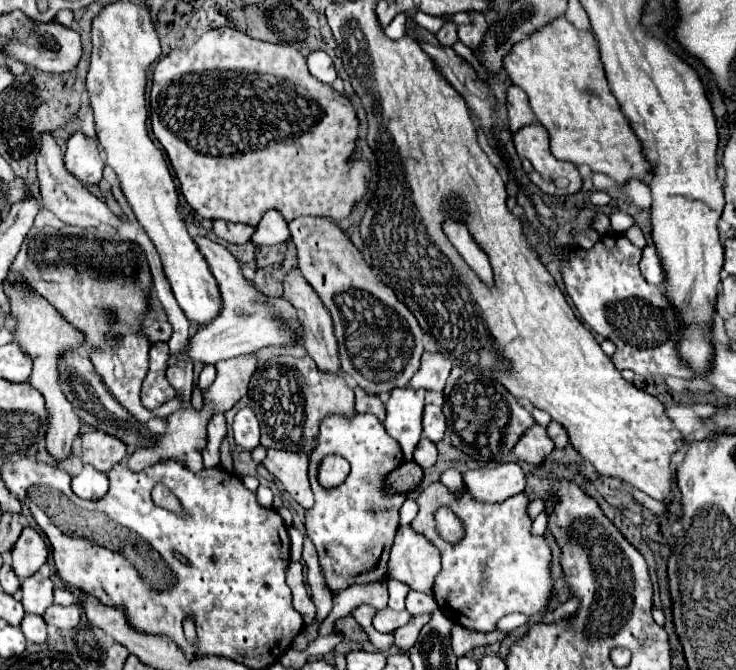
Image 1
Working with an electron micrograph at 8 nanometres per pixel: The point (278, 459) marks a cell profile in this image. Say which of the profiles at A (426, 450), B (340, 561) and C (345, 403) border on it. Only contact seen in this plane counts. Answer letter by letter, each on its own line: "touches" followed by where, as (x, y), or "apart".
A: apart
B: touches (310, 484)
C: touches (289, 451)

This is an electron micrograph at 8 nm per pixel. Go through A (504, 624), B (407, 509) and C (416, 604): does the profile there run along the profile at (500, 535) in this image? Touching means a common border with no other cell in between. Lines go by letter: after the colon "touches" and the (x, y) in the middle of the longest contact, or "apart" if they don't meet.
A: touches (509, 614)
B: touches (417, 511)
C: touches (435, 600)

